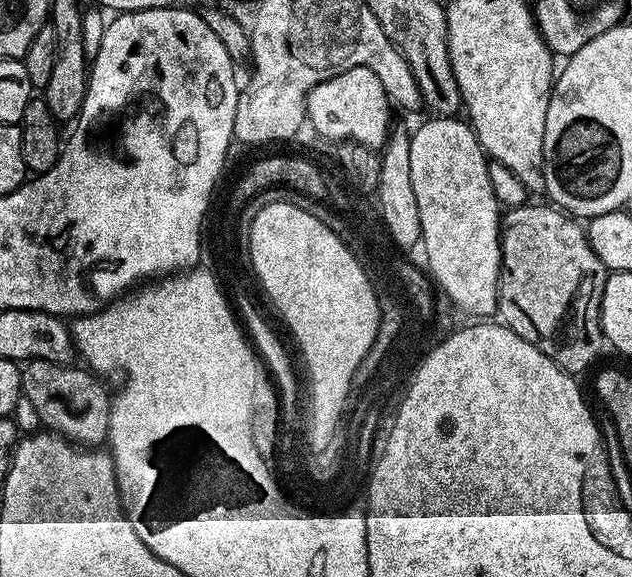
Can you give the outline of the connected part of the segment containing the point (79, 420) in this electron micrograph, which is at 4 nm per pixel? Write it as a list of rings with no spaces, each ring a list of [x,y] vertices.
[[[29,360],[22,367],[22,393],[32,401],[42,427],[79,445],[102,445],[110,434],[111,392],[85,366]]]

